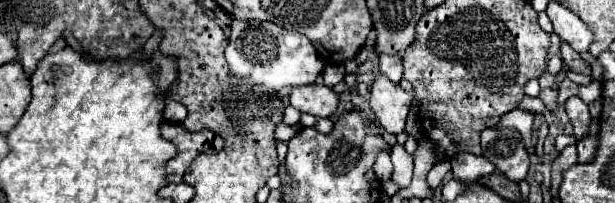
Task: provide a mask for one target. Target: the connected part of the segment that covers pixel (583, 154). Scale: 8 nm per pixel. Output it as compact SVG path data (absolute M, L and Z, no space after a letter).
M587 136L577 142L577 152L579 152L579 162L589 162L593 158L593 152L597 148L597 136Z

